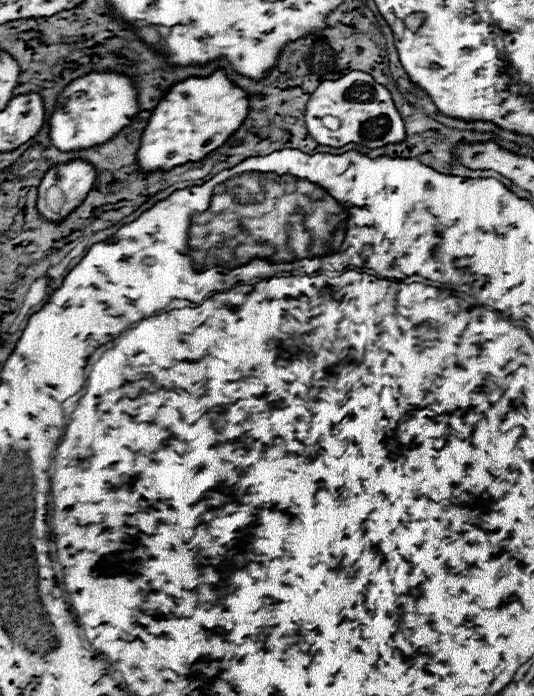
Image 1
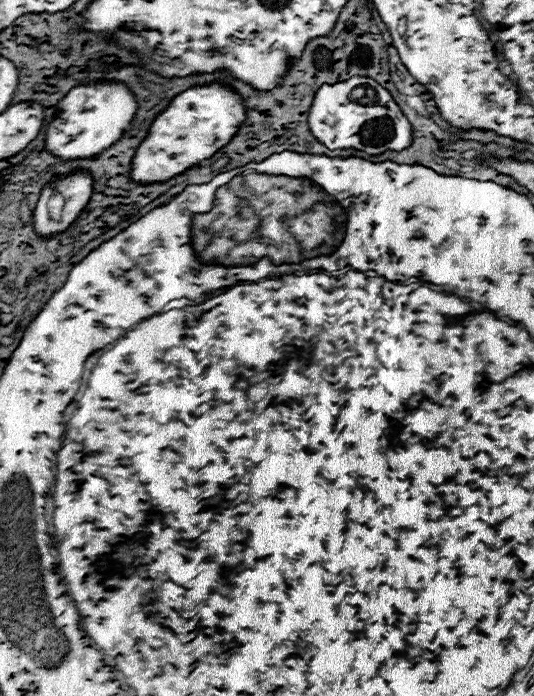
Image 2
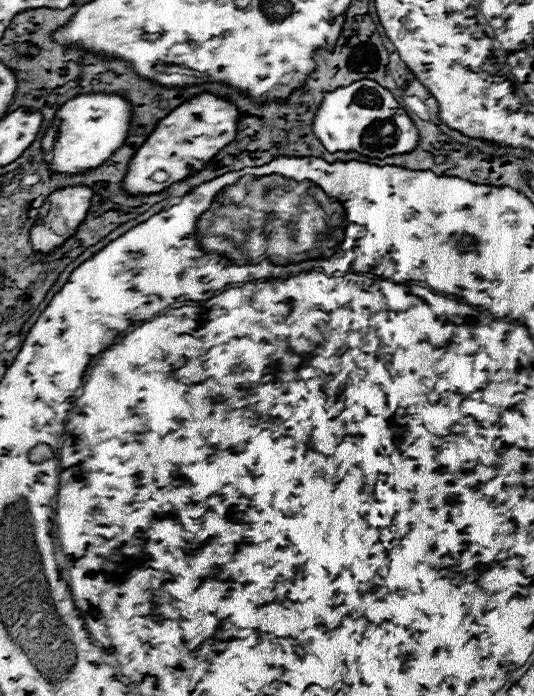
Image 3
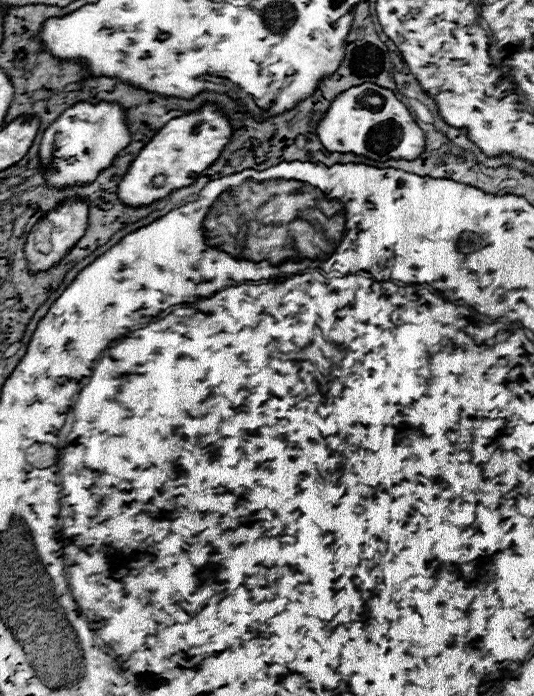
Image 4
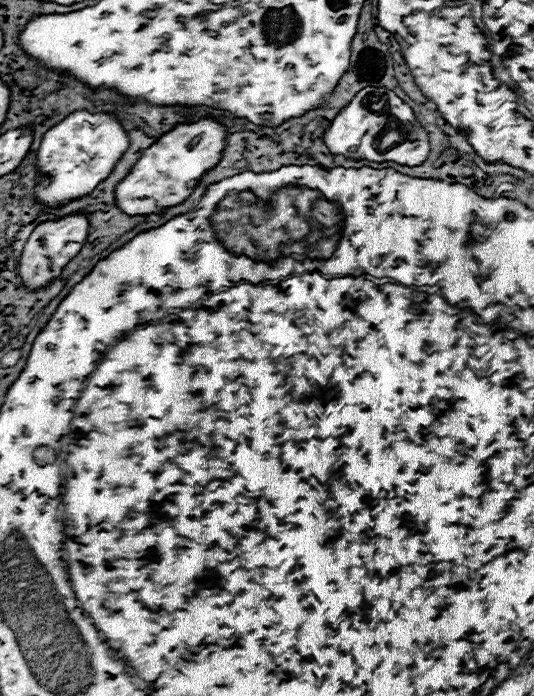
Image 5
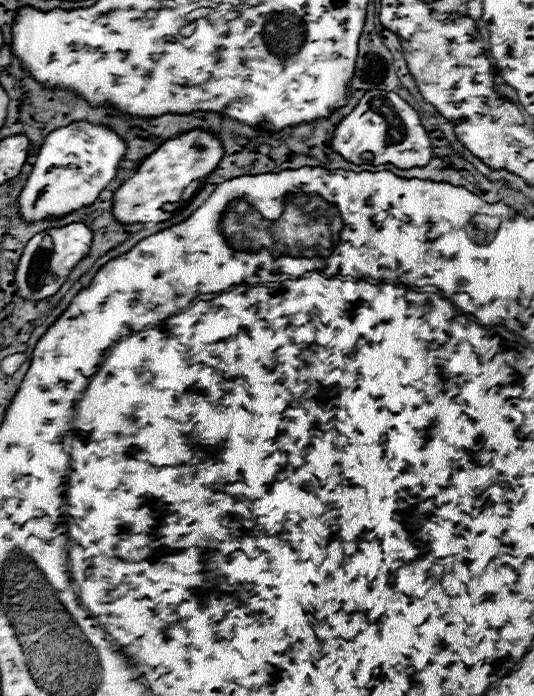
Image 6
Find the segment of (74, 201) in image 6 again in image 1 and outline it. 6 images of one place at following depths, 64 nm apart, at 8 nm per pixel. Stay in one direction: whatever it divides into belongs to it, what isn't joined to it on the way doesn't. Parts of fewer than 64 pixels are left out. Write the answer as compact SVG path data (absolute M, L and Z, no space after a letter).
M90 72L76 80L72 80L56 100L56 110L50 118L50 140L58 150L78 150L88 148L92 144L100 144L110 140L116 132L120 132L124 126L132 122L132 118L138 114L138 90L132 84L132 78L122 72Z

